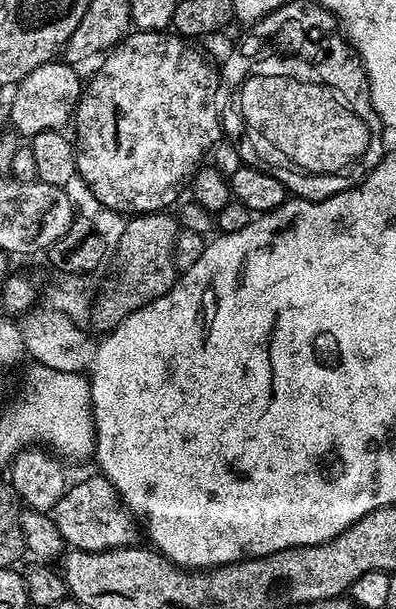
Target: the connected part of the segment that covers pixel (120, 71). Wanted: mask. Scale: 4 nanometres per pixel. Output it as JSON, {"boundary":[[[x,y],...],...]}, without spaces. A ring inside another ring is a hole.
{"boundary":[[[133,31],[104,54],[98,73],[88,79],[75,110],[77,177],[85,180],[99,204],[124,215],[168,210],[213,146],[222,140],[223,117],[219,109],[217,113],[219,73],[193,45],[169,31]]]}

